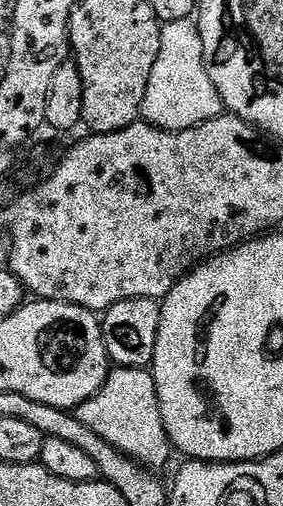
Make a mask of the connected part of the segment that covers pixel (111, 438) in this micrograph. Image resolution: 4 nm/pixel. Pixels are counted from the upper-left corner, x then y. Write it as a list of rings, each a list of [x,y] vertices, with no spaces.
[[[111,368],[108,379],[92,399],[78,406],[76,416],[100,439],[112,443],[133,461],[139,461],[151,471],[162,471],[170,461],[172,446],[164,427],[160,399],[156,391],[153,372],[145,369]]]

